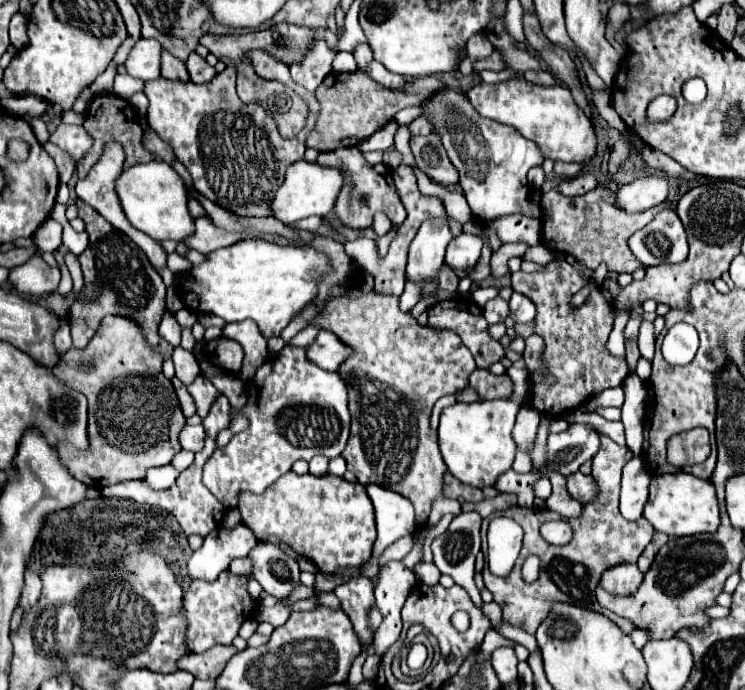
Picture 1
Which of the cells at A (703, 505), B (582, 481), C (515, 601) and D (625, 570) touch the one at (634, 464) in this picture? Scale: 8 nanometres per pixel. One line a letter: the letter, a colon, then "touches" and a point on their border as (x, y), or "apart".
A: touches (648, 494)
B: apart
C: touches (619, 493)
D: apart

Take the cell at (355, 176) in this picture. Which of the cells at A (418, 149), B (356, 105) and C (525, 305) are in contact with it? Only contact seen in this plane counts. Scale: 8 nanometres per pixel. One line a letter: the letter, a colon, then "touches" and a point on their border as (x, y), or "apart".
A: apart
B: touches (339, 148)
C: apart

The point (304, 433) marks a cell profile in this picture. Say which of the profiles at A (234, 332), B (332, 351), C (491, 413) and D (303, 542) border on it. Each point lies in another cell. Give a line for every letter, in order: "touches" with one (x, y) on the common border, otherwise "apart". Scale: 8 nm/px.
A: touches (256, 371)
B: touches (317, 364)
C: apart
D: touches (261, 491)

